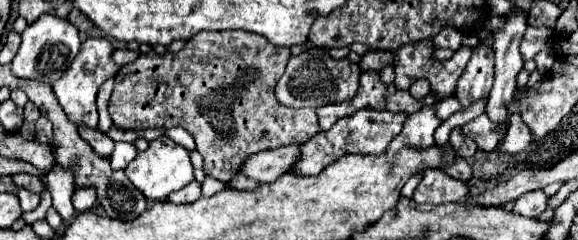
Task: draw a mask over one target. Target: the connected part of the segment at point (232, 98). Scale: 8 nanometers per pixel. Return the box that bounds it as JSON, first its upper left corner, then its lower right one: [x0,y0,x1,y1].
[108,32,320,182]

